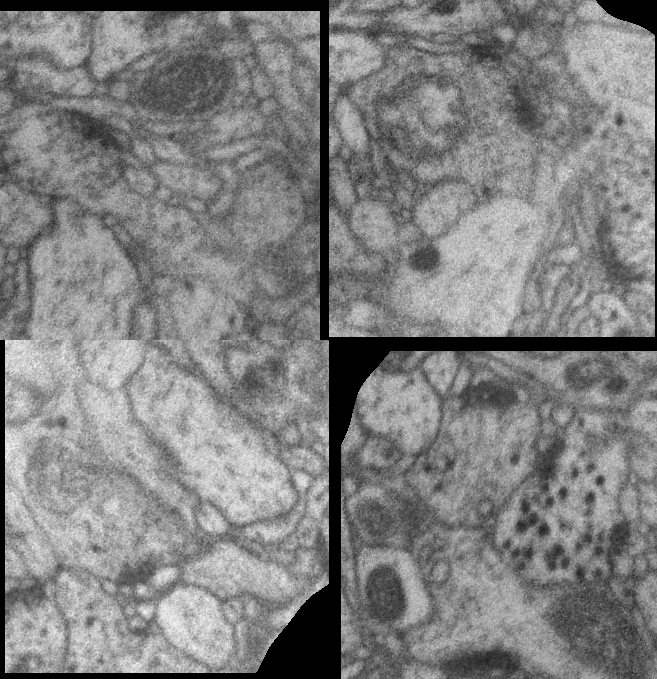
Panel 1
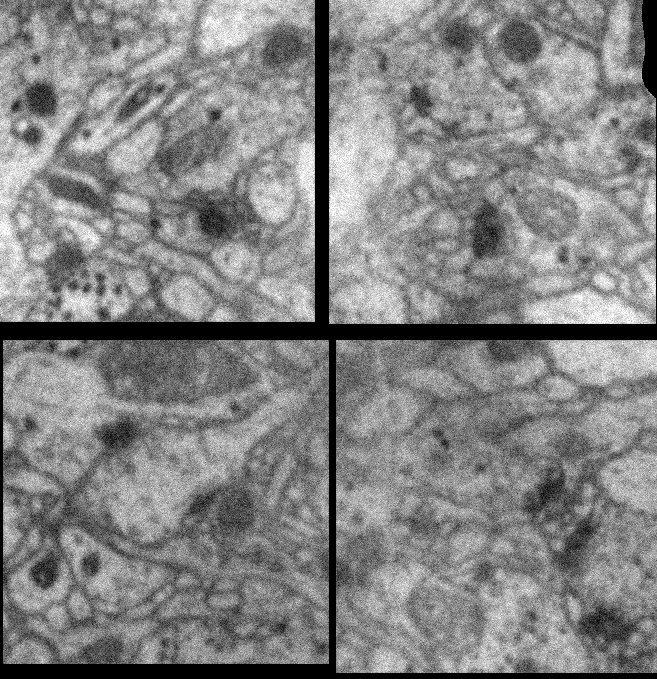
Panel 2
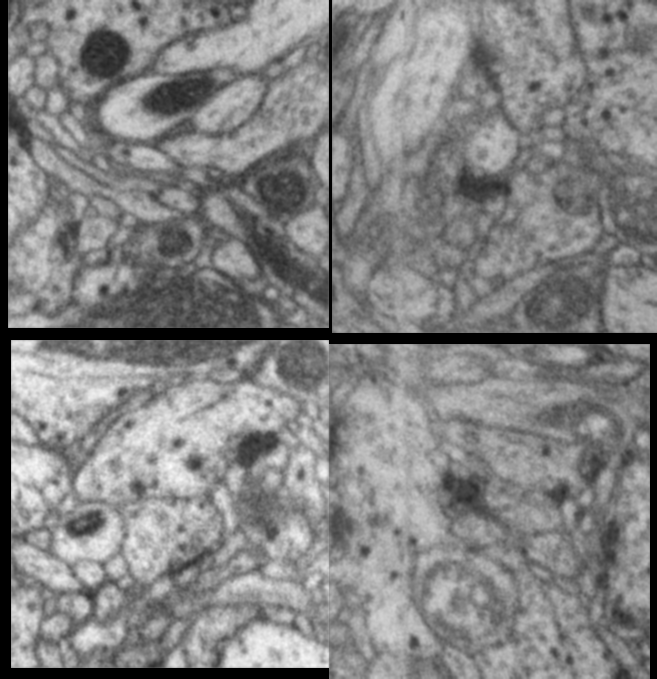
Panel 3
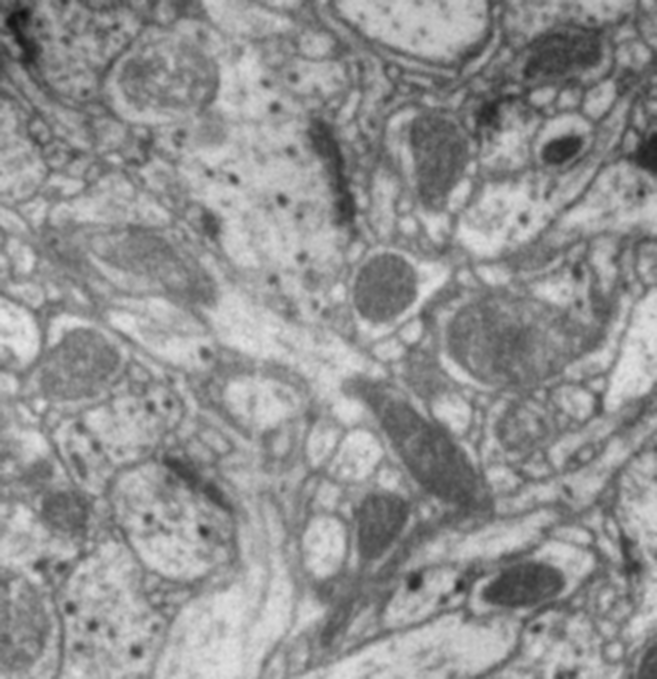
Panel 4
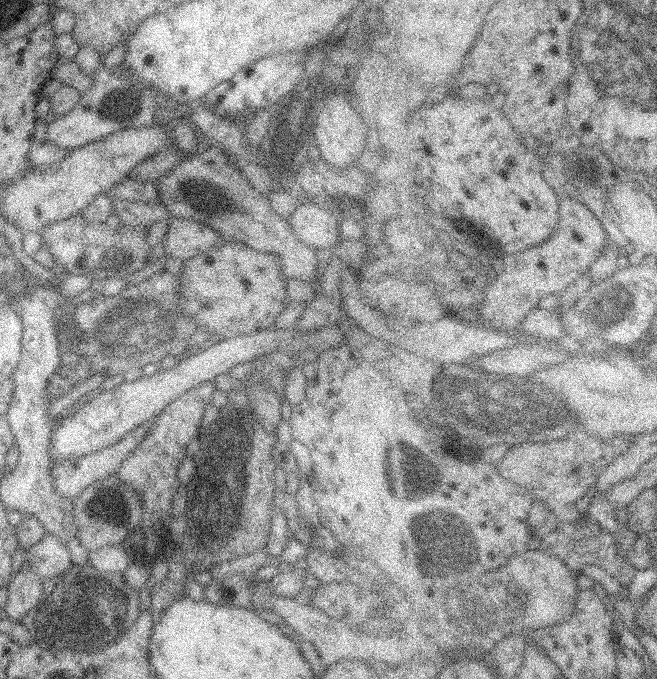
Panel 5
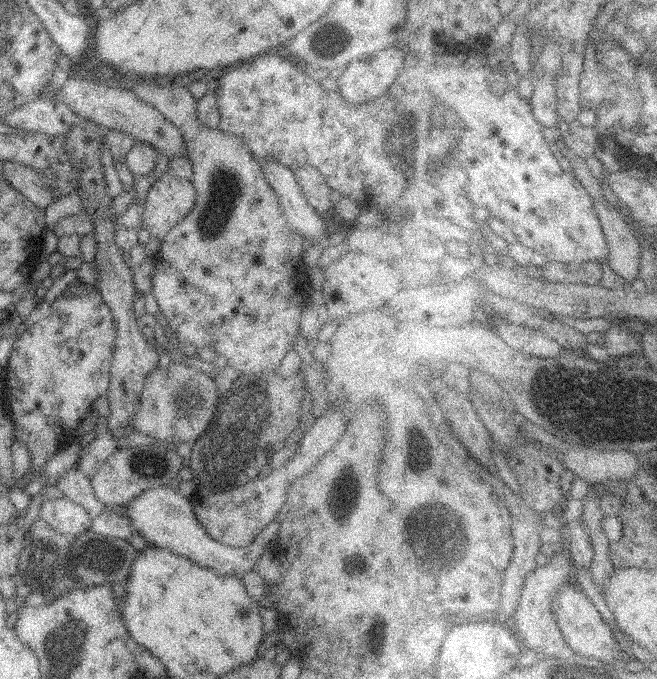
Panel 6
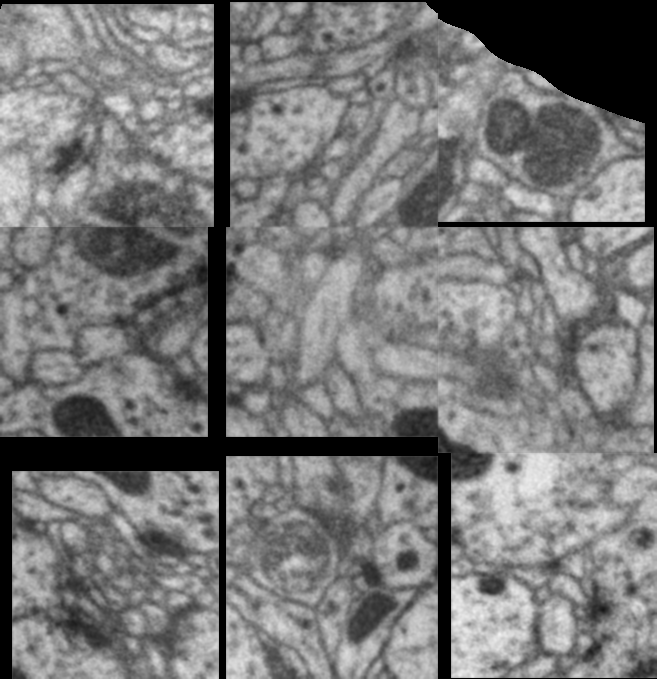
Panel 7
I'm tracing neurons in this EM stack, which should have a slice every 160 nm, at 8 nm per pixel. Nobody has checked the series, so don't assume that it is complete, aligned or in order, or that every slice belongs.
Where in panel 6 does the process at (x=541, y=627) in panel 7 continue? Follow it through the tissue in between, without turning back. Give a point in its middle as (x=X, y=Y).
(x=254, y=678)

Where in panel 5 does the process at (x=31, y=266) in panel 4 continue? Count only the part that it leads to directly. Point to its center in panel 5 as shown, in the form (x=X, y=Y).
(x=627, y=467)

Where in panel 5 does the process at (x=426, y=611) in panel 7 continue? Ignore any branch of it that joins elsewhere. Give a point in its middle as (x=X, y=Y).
(x=225, y=666)

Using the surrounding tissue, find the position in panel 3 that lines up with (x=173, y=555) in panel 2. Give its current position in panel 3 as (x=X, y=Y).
(x=223, y=511)

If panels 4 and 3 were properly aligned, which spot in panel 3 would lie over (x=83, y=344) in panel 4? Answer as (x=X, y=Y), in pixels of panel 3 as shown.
(x=584, y=309)

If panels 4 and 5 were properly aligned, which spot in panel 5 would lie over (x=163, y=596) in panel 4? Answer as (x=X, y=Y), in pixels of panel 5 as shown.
(x=475, y=90)

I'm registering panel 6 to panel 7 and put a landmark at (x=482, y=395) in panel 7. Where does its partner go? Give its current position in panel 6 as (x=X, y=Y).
(x=417, y=528)

